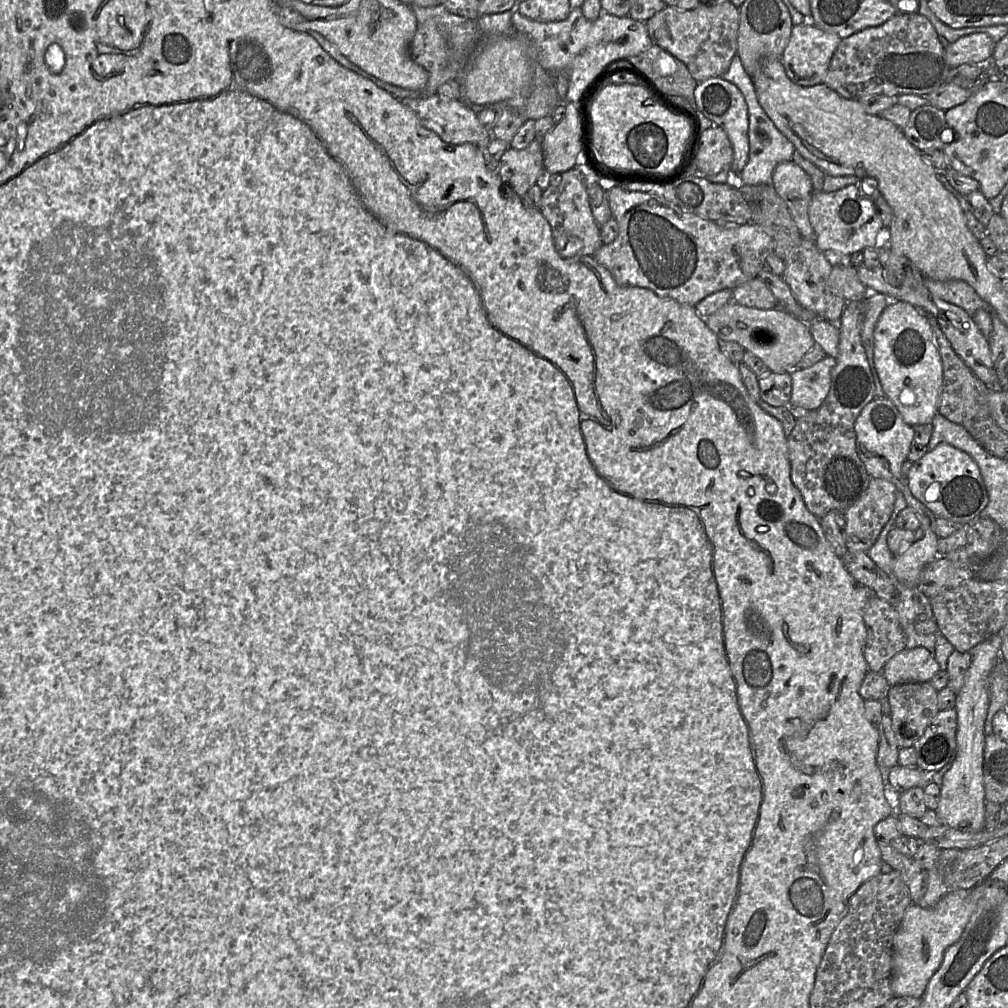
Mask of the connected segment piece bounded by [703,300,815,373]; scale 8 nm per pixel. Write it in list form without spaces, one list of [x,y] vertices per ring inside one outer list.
[[[733,300],[706,318],[708,327],[720,341],[737,342],[769,368],[770,372],[791,372],[815,345],[809,325],[781,308],[770,310],[742,306]]]

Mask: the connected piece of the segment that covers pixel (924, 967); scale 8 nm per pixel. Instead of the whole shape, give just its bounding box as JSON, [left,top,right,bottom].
[891,889,974,998]

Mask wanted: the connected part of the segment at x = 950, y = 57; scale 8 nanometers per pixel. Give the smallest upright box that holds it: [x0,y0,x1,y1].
[945,33,995,75]

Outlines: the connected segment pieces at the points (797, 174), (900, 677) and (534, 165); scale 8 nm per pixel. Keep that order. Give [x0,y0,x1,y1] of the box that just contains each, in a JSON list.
[[771,161,814,239],[881,647,940,686],[499,138,544,197]]

